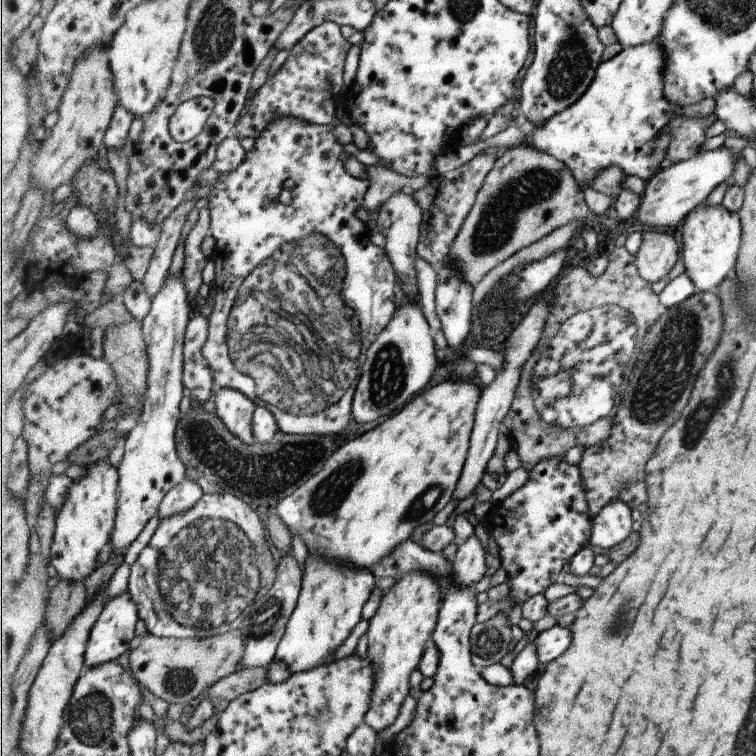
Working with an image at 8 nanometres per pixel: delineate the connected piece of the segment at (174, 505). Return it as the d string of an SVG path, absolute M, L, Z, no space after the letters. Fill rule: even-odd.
M186 478L177 487L171 489L171 492L163 499L162 506L158 510L159 522L191 510L205 493L198 482Z

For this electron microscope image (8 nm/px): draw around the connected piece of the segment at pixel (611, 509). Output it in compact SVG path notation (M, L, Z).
M613 499L594 517L594 530L589 546L596 550L621 544L633 530L632 508L621 499Z

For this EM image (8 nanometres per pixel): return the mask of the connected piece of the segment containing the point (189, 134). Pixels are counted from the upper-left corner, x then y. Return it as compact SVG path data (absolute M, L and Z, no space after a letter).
M197 97L182 104L170 118L174 139L184 143L197 138L206 127L215 105L215 101L207 97Z

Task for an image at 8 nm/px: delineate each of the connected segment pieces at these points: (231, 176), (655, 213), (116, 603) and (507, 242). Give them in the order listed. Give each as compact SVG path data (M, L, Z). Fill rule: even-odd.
M338 111L336 114L337 122L333 125L310 123L292 116L275 119L274 123L271 123L262 132L262 135L255 140L254 148L247 153L245 160L235 170L219 174L218 181L211 186L210 193L207 196L206 211L210 215L211 235L215 240L215 248L210 259L214 262L215 284L218 290L214 297L213 312L208 318L210 333L204 346L203 356L207 359L213 371L215 388L249 390L253 404L258 407L265 406L271 414L275 415L279 428L283 432L289 432L289 434L337 434L337 432L345 430L347 424L353 418L351 406L353 406L356 389L355 386L351 387L351 390L335 406L331 406L331 408L327 408L319 414L294 415L287 412L284 406L281 406L281 403L289 404L289 395L291 394L289 390L293 389L293 385L283 369L276 366L275 368L247 368L247 370L242 371L235 366L228 344L230 314L234 310L240 286L251 272L258 267L258 264L261 264L263 260L267 260L269 256L273 256L273 252L277 252L277 248L281 248L287 242L299 242L305 235L323 233L334 243L337 243L346 258L347 274L345 276L343 274L315 274L315 276L323 278L323 284L325 285L336 278L344 278L342 297L356 312L362 328L362 353L359 358L361 366L366 361L370 346L387 328L398 310L397 304L395 304L395 296L397 296L395 294L395 286L397 286L395 281L398 276L393 261L385 248L375 246L371 242L373 231L369 230L360 216L361 204L365 200L365 194L371 187L371 183L367 180L354 178L345 170L345 160L349 155L343 148L344 144L336 135L336 124L341 123L343 118L349 117L350 113L344 114ZM285 189L291 190L290 204L283 204L279 200L278 191Z
M720 146L713 151L692 153L691 158L683 158L680 163L660 169L647 181L643 199L635 217L643 224L644 229L659 226L664 230L677 231L686 216L705 202L707 196L721 182L725 182L733 172L735 172L735 156L731 154L729 148Z
M123 593L107 602L90 632L86 669L116 661L125 654L135 638L135 626L139 619L138 604L131 593Z
M517 145L504 150L496 160L493 170L485 178L481 190L478 192L476 203L467 216L461 232L452 244L447 261L462 272L468 283L473 286L479 284L495 266L511 258L521 248L545 238L553 230L573 222L584 219L604 224L606 229L613 229L616 225L616 216L609 212L599 218L589 208L585 200L584 188L577 182L573 171L555 156L547 154L531 145Z

